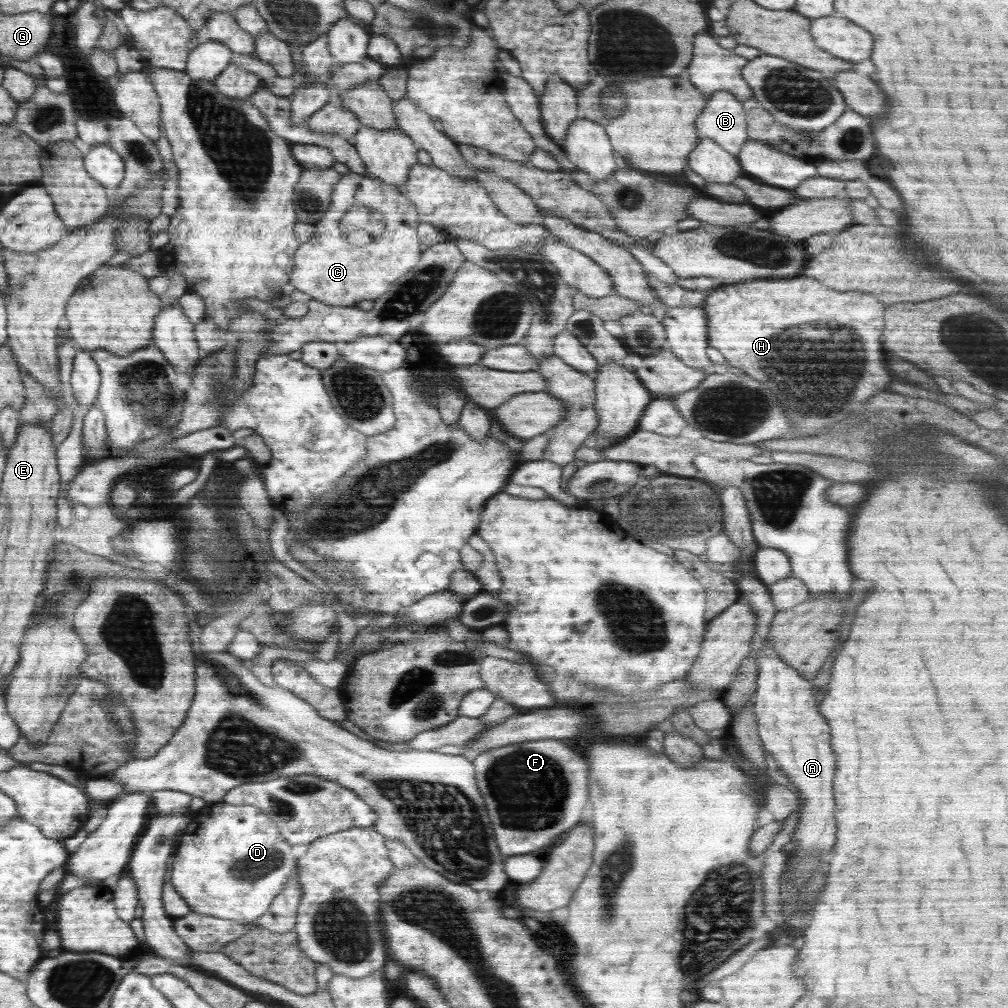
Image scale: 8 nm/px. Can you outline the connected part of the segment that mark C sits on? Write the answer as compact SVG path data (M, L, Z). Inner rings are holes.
M350 170L342 173L342 177L336 183L332 193L332 202L322 214L321 219L314 224L314 235L310 240L301 244L294 252L294 270L290 276L289 286L293 290L304 292L311 299L318 300L330 307L353 307L360 301L378 299L382 296L392 282L396 282L400 276L406 274L416 267L420 261L420 241L417 235L417 218L414 204L410 204L409 197L402 194L398 188L392 184L384 184L378 178L368 177L366 174L356 174ZM357 206L367 206L372 210L383 214L385 229L377 239L370 240L369 244L354 246L350 240L338 228L342 216Z

